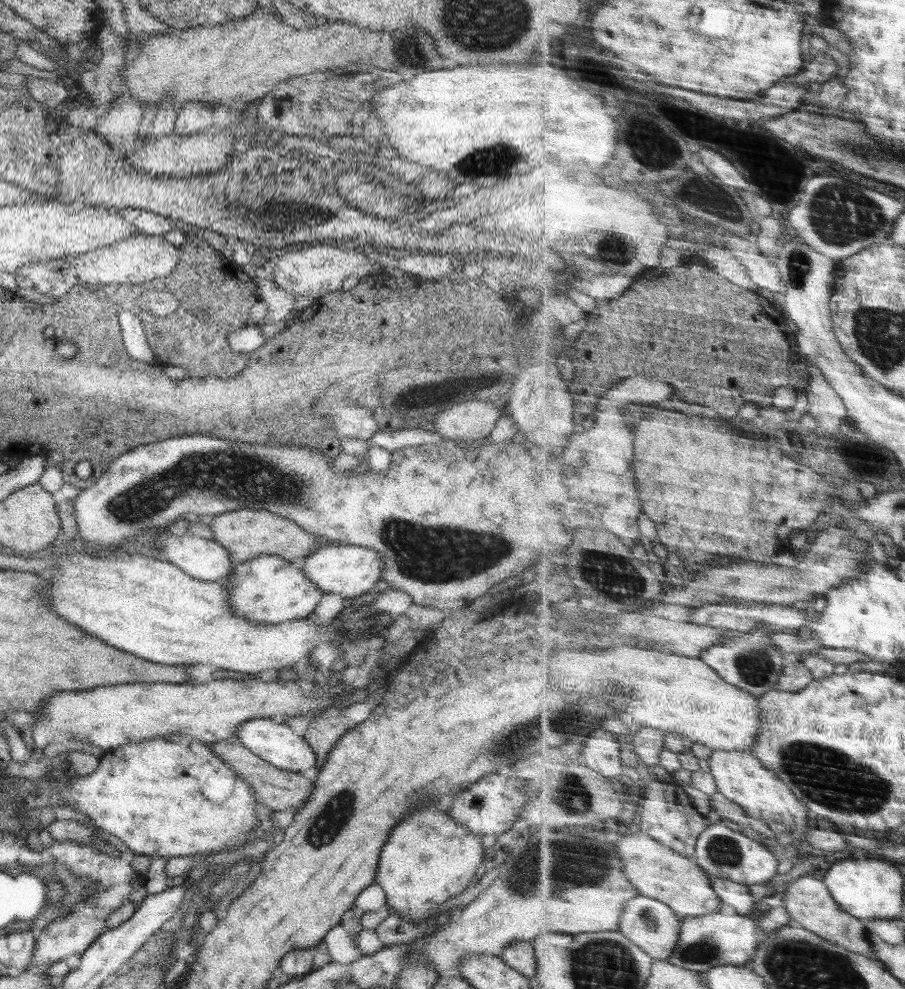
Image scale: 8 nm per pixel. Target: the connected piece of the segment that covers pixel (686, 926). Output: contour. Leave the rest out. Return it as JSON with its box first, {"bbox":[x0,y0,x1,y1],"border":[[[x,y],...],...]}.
{"bbox":[670,912,764,973],"border":[[[722,912],[699,917],[682,918],[683,929],[677,950],[670,961],[682,968],[705,973],[713,968],[724,965],[749,965],[748,960],[756,954],[764,933],[759,920],[739,912]]]}

